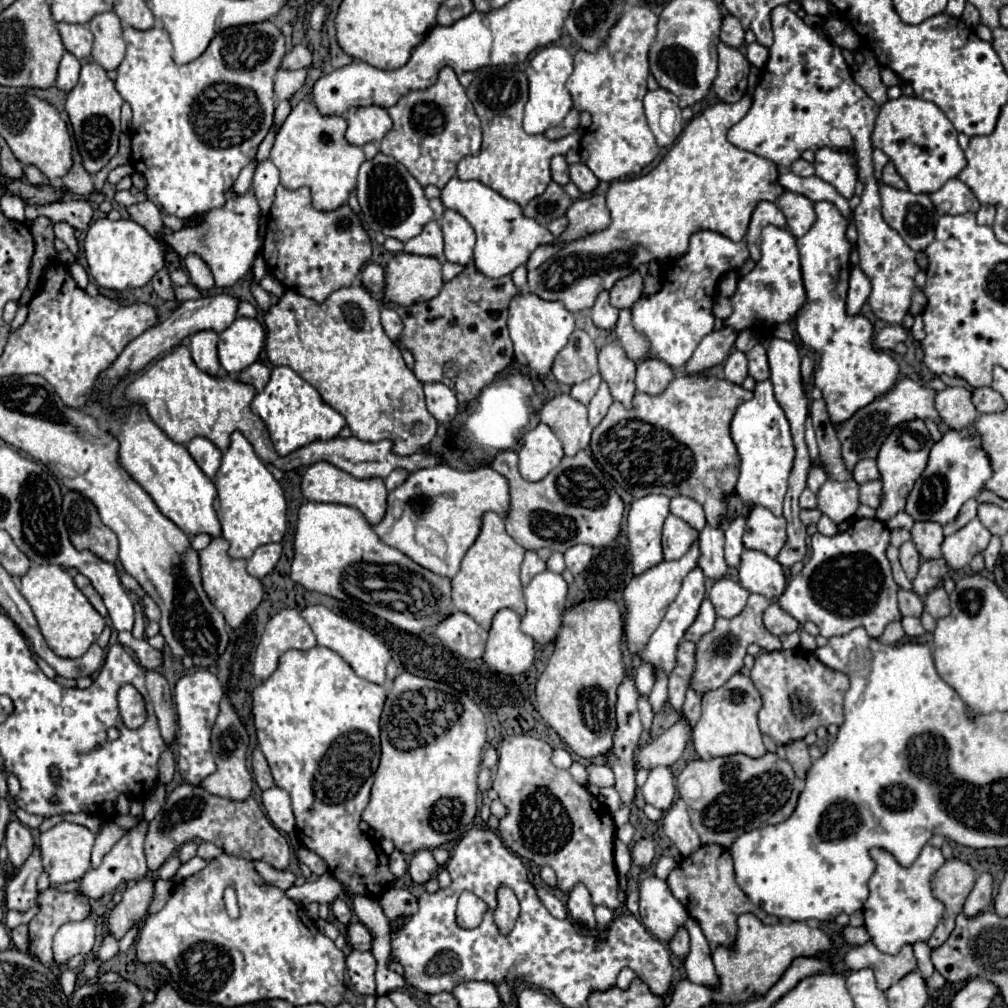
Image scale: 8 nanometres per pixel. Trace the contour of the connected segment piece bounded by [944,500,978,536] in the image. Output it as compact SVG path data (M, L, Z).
M968 500L968 502L960 508L960 512L958 512L956 520L952 520L950 524L946 524L946 526L944 526L944 534L946 534L946 536L948 536L948 534L954 534L954 532L956 532L956 530L960 530L962 526L966 526L972 518L976 518L976 508L978 508L976 500Z

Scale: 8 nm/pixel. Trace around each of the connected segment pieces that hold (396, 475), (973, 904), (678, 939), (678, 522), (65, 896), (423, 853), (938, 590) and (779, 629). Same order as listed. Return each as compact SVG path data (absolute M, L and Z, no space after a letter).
M396 468L386 480L384 480L384 484L386 484L386 488L388 490L394 490L396 486L400 486L404 480L408 478L408 472L406 470L402 470L402 468Z
M984 872L978 876L966 904L964 904L964 914L966 916L976 916L978 912L986 910L992 900L992 874Z
M678 928L678 932L674 934L674 938L670 940L670 950L678 956L678 958L684 958L688 954L688 944L690 944L690 938L688 938L688 932L686 928Z
M668 514L664 522L664 532L662 532L664 560L680 560L696 540L698 540L696 528L692 528L682 518Z
M48 886L38 892L36 904L40 912L30 920L30 954L44 964L52 964L52 938L56 930L66 922L84 920L90 912L90 902L80 892L62 892L56 886Z
M420 850L414 854L414 858L410 860L410 876L416 884L424 884L432 874L436 874L438 864L432 858L432 850Z
M936 586L934 590L930 590L924 598L924 610L932 614L932 618L944 618L950 614L950 600L948 594L944 592L942 586Z
M770 604L764 610L764 626L768 628L770 634L774 636L782 636L782 634L792 634L800 628L798 620L788 616L782 608L776 608L776 604Z

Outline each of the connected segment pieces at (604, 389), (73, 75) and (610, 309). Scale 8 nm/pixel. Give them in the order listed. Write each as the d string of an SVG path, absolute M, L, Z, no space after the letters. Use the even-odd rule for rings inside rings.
M602 382L600 388L598 388L598 392L596 392L596 396L588 404L588 422L590 422L592 428L602 422L602 418L606 416L606 412L608 412L608 408L610 408L612 402L614 402L614 398L610 396L608 386Z
M66 52L60 60L60 68L58 68L58 80L56 80L56 86L64 92L70 92L74 86L76 86L76 80L78 80L78 74L80 74L80 66L82 62L72 56L70 52Z
M600 292L592 306L592 320L602 330L612 330L618 320L618 308L614 308L608 300L608 292Z

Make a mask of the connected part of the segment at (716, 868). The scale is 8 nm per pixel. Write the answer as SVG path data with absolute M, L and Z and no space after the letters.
M708 844L698 848L692 856L682 858L682 862L668 876L670 892L686 906L690 916L700 924L704 936L710 942L710 948L730 946L736 936L736 918L744 912L760 914L760 910L744 896L740 886L734 880L732 872L732 856L726 848L718 844Z

